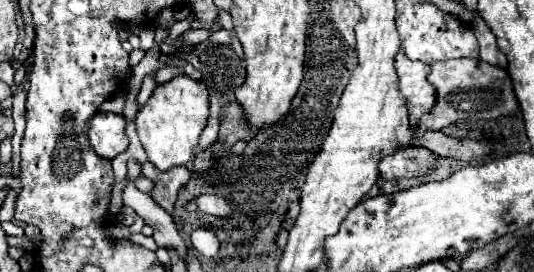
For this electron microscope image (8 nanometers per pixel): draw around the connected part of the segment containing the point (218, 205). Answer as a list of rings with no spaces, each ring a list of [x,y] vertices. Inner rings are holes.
[[[200,196],[200,198],[196,198],[196,202],[198,202],[198,204],[204,202],[204,212],[206,212],[206,214],[220,216],[220,218],[232,216],[232,210],[230,210],[228,202],[226,202],[222,196]]]

